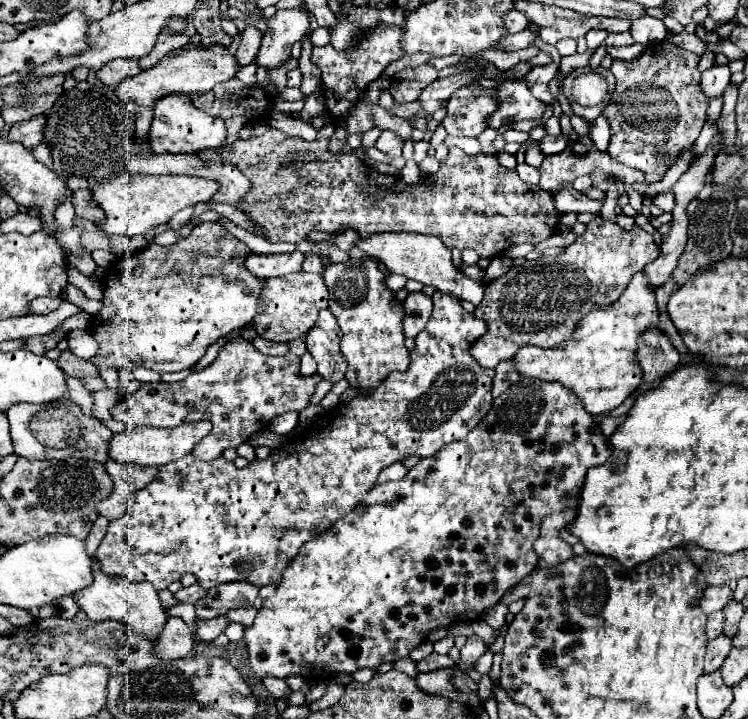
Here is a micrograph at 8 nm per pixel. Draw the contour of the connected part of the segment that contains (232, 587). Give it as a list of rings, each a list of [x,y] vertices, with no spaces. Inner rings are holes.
[[[249,582],[221,584],[207,592],[205,598],[197,602],[197,618],[209,620],[227,614],[231,608],[247,608],[255,602],[259,588]]]

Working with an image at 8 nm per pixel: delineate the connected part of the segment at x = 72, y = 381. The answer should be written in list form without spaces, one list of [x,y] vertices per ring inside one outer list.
[[[67,378],[67,386],[69,386],[69,398],[79,404],[83,408],[85,414],[91,416],[91,406],[93,406],[93,398],[91,398],[91,392],[85,388],[83,380],[77,380],[77,378]]]

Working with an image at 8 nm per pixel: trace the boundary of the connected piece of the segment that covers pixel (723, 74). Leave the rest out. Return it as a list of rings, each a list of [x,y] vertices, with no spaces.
[[[713,66],[701,74],[701,90],[709,98],[719,98],[729,82],[731,82],[731,72],[727,66]]]

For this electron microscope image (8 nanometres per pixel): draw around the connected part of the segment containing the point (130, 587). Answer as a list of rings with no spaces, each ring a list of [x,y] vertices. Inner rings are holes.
[[[93,558],[93,584],[89,588],[83,588],[81,592],[75,592],[73,600],[91,620],[97,620],[97,622],[123,620],[151,640],[159,638],[159,632],[167,622],[165,608],[161,606],[161,600],[153,584],[131,584],[121,576],[105,576],[101,572],[101,566],[97,564],[97,558]]]

